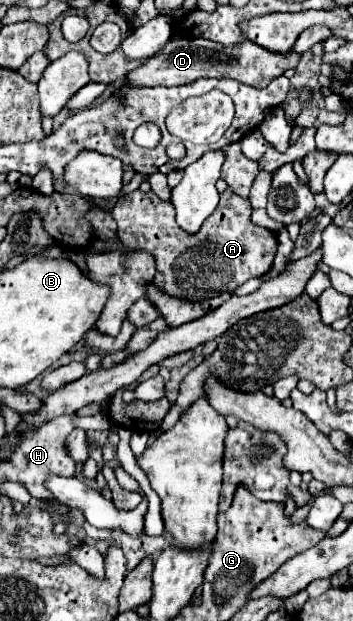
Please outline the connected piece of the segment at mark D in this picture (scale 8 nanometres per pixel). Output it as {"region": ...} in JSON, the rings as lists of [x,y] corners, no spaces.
{"region":[[[203,37],[177,39],[177,41],[169,41],[161,49],[161,53],[157,53],[157,57],[147,59],[147,63],[141,69],[131,71],[127,75],[127,81],[131,81],[133,85],[139,85],[139,87],[153,87],[153,85],[173,87],[173,85],[193,83],[201,77],[217,77],[217,79],[231,77],[231,79],[251,85],[251,87],[265,87],[265,85],[269,85],[267,81],[281,77],[285,73],[285,69],[297,67],[299,59],[301,59],[301,55],[297,55],[297,53],[287,53],[287,55],[269,53],[267,49],[261,49],[259,45],[255,45],[251,41],[243,41],[241,45],[235,45],[235,47],[225,47],[225,45],[217,45]]]}

